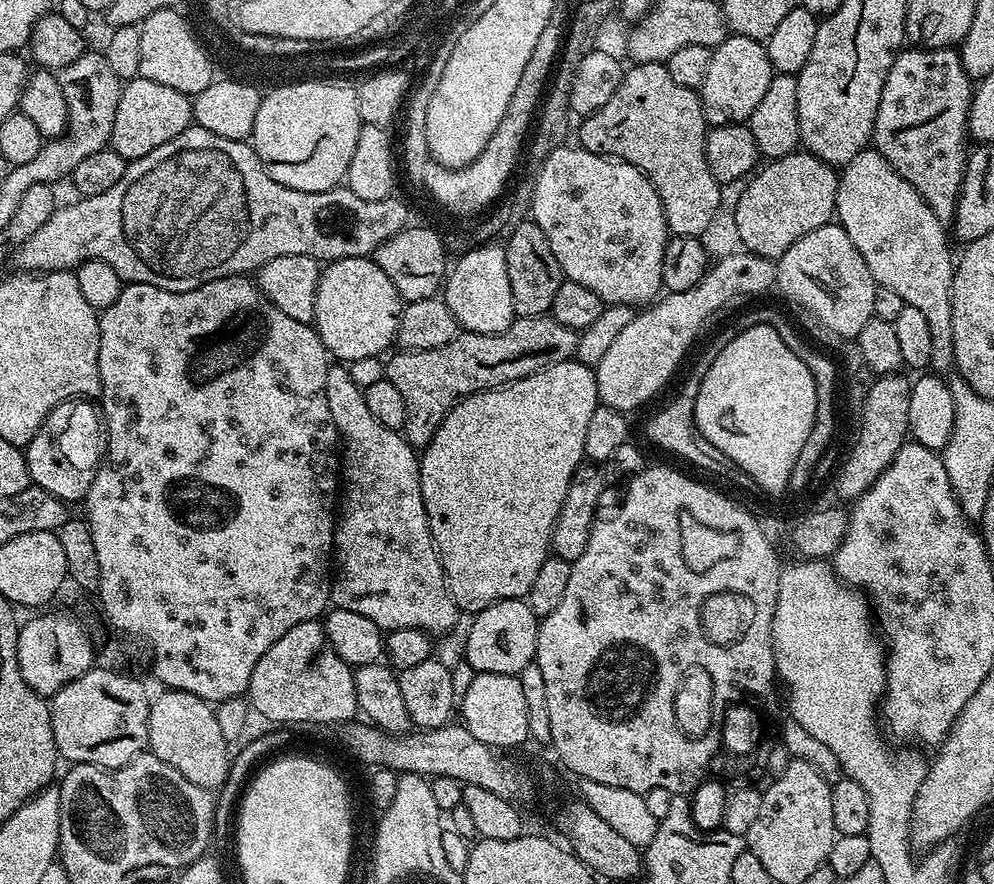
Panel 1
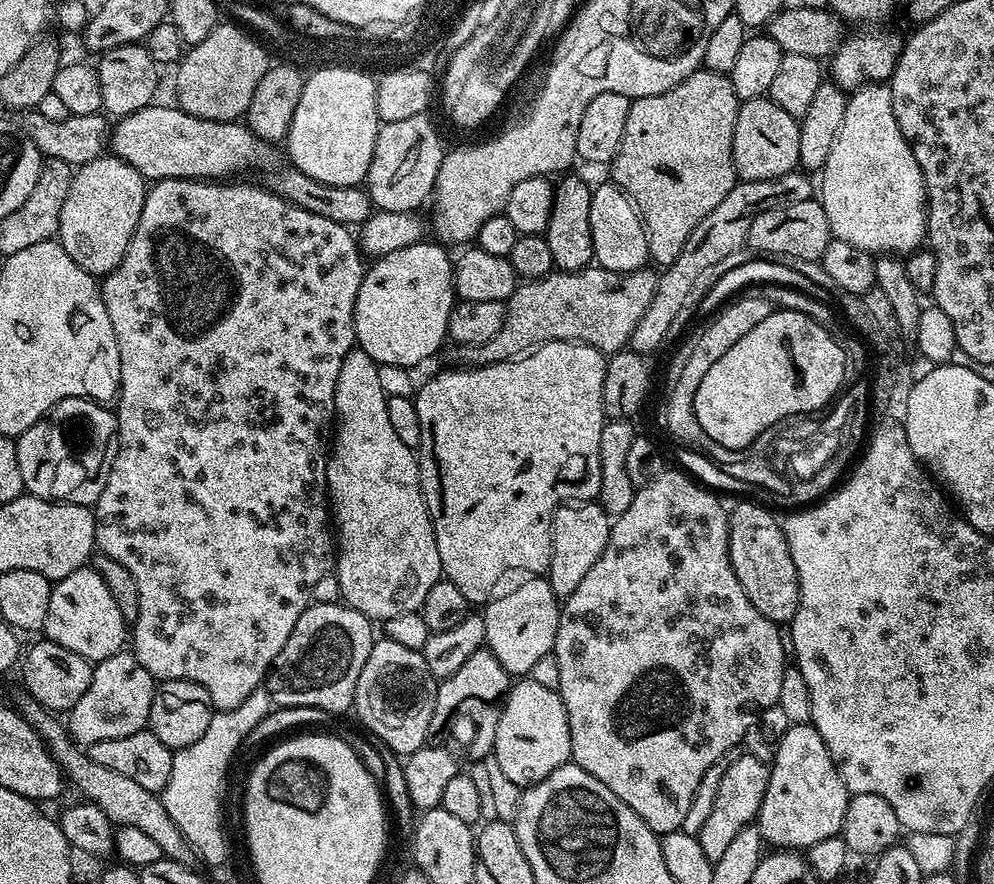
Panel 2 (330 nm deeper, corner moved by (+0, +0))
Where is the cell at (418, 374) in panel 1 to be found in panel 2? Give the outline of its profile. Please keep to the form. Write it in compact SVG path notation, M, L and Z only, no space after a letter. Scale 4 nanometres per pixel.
M589 266L580 272L561 272L553 270L549 276L541 280L530 280L517 283L514 294L506 302L502 330L490 338L490 342L478 348L456 346L451 350L451 363L456 366L479 366L481 364L497 364L503 360L515 360L529 350L539 348L555 340L573 340L575 344L589 344L605 354L619 352L631 341L634 326L642 322L642 314L650 307L656 293L657 273L645 266L633 272L615 272L599 266Z

